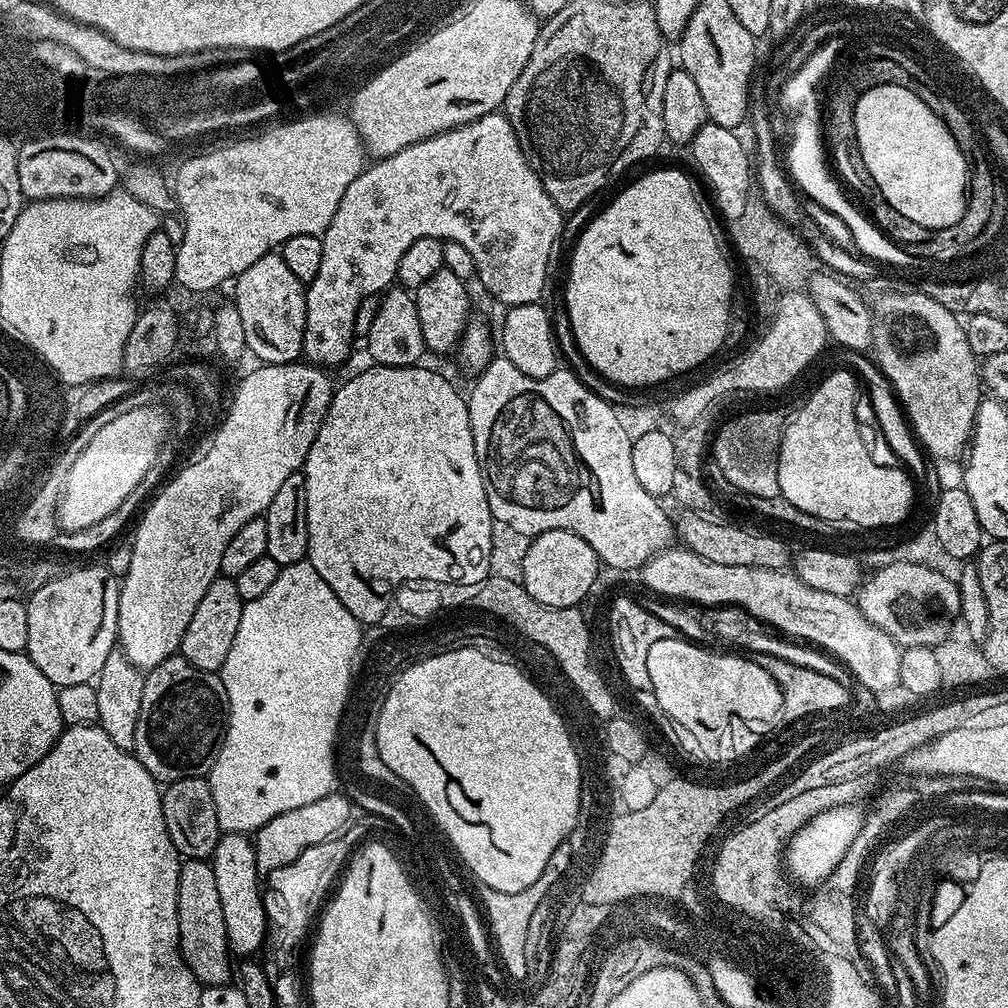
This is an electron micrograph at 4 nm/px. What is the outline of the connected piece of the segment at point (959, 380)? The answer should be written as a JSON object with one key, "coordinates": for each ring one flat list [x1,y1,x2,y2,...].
{"coordinates":[[927,291,888,292,878,297,876,304,874,300,872,338,870,348,876,351,874,360,891,384,923,451,929,457,937,456,940,460,963,457,968,451,972,430,976,426,976,415,982,399,982,381,978,371,978,357,970,350,970,342,966,342,961,317,936,302]]}

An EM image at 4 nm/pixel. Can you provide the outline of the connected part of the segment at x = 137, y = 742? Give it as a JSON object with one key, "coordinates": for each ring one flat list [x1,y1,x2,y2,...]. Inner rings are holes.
{"coordinates":[[179,654,167,656,158,666,147,669,144,685,142,686,142,710,138,714,138,730,134,730,134,746,131,751,138,758,138,762,142,762,142,766,146,766,146,770,150,770,150,774,155,780,158,782,171,782,182,778,194,778,195,776,207,777,208,771,214,766,214,758,218,758,218,750,222,750,227,729,228,699,226,698,226,686,222,686,217,673,198,670,198,666,194,666,185,656]]}

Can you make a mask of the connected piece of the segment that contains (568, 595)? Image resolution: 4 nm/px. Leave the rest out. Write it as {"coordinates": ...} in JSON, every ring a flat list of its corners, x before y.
{"coordinates":[[546,530,545,536,537,540,536,547,529,552,525,564,525,575,533,596,548,604,570,604,587,592,588,584,601,575,600,559,590,550,578,534,566,530]]}

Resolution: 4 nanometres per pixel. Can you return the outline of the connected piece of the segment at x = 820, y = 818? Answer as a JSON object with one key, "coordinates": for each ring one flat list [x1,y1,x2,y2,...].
{"coordinates":[[849,804,839,808,827,808,818,814,806,826,802,826,791,840,786,849,786,870,792,875,801,876,808,886,819,886,840,867,850,849,855,845,860,832,862,814]]}

